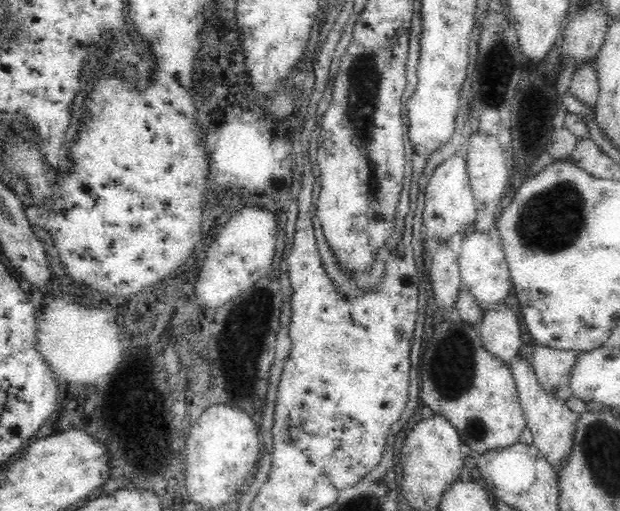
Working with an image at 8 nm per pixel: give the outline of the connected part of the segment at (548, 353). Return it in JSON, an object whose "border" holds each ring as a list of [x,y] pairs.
{"border":[[[533,345],[531,348],[535,350],[529,350],[529,354],[526,354],[527,361],[540,387],[547,394],[566,401],[571,396],[568,385],[569,371],[578,351],[559,350],[541,345]]]}

